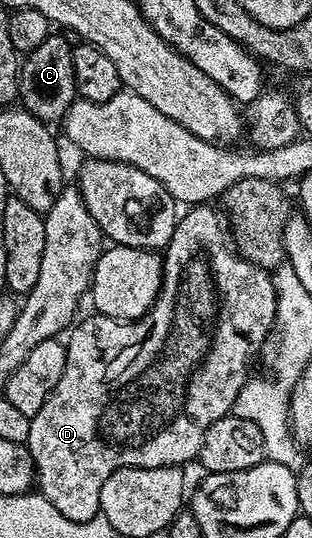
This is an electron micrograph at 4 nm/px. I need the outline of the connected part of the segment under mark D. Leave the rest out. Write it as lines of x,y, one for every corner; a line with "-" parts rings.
210,204
195,205
179,217
176,228
172,232
172,240
164,248
162,291
156,296
148,313
133,320
109,318
95,313
94,318
86,318
82,323
79,321
69,331
64,376
60,376
60,384
52,388
52,396
44,400
44,408
40,408
40,412
36,412
36,416
31,418
28,440
24,444
29,448
30,455
34,457
37,489
59,512
68,516
68,520
87,522
99,517
100,488
104,488
104,480
108,480
108,476
112,476
112,472
120,468
125,466
181,467
182,462
193,463
200,452
200,444
204,444
204,432
208,432
208,428
216,424
216,420
227,417
233,411
236,396
240,396
240,388
244,388
244,384
248,381
248,375
251,373
249,372
250,346
254,350
260,349
266,333
274,330
278,293
274,290
273,277
261,266
252,264
238,253
232,245
232,223
229,217
221,209
213,210
212,206

